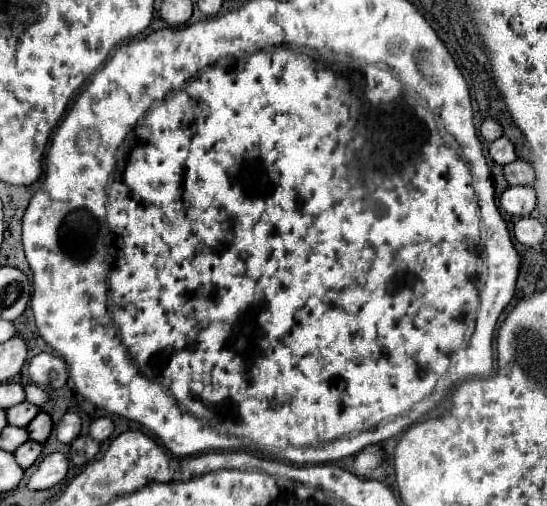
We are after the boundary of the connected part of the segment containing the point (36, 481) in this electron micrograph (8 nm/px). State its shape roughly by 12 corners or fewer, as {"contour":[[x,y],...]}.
{"contour":[[48,454],[28,480],[30,490],[56,486],[68,474],[68,456]]}

